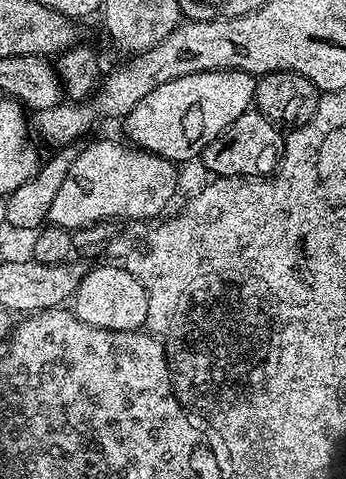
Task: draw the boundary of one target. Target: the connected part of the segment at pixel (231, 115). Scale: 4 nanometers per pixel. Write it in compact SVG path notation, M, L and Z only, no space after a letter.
M210 70L193 72L193 76L177 76L177 80L169 80L153 88L149 96L137 100L125 119L126 141L132 147L148 150L176 164L198 159L204 148L217 140L237 116L252 109L256 81L256 75L240 70Z

